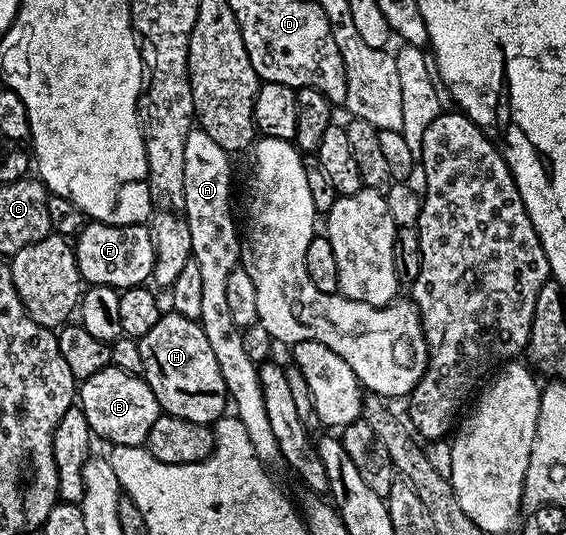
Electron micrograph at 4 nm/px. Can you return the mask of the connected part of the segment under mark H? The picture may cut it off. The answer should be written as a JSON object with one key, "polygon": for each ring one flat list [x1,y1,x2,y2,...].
{"polygon":[[173,311,163,312,156,327,148,335,137,338,140,356,144,359,141,376,152,387,159,410,165,416,188,419,192,423,213,426,228,409,228,394,220,363,208,343,198,321,188,319]]}

